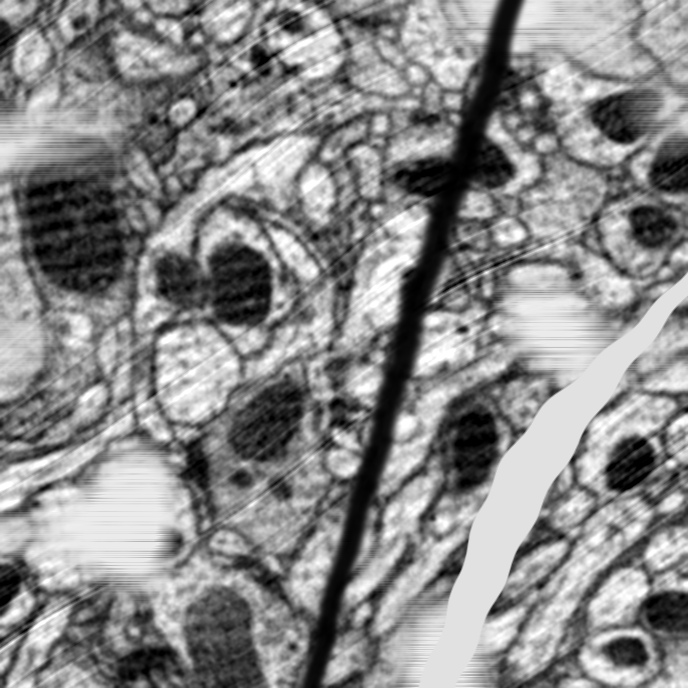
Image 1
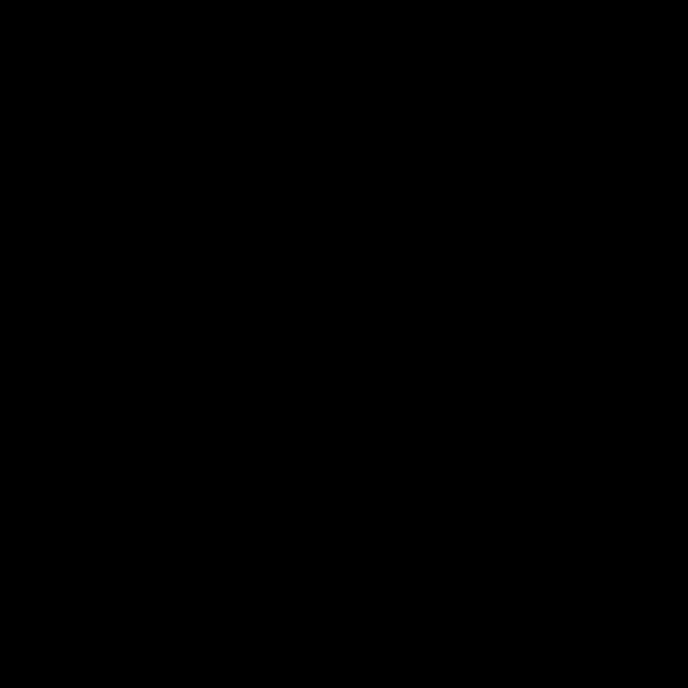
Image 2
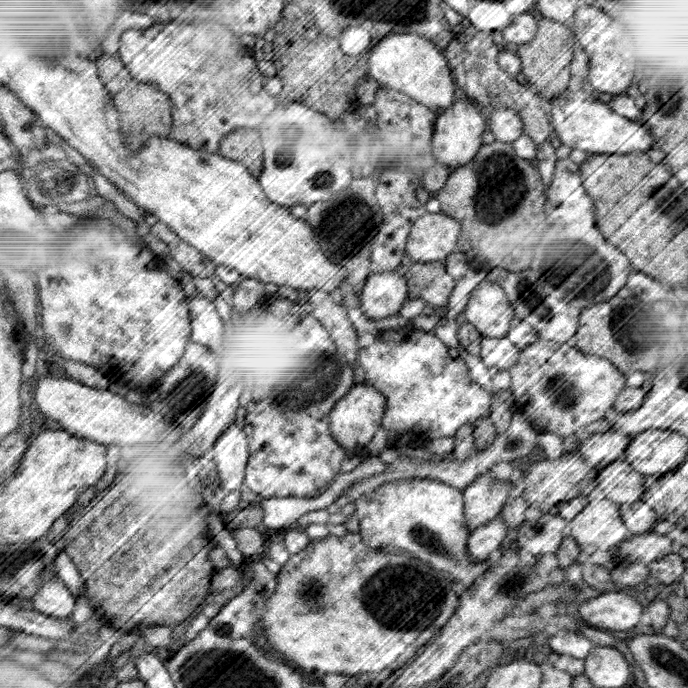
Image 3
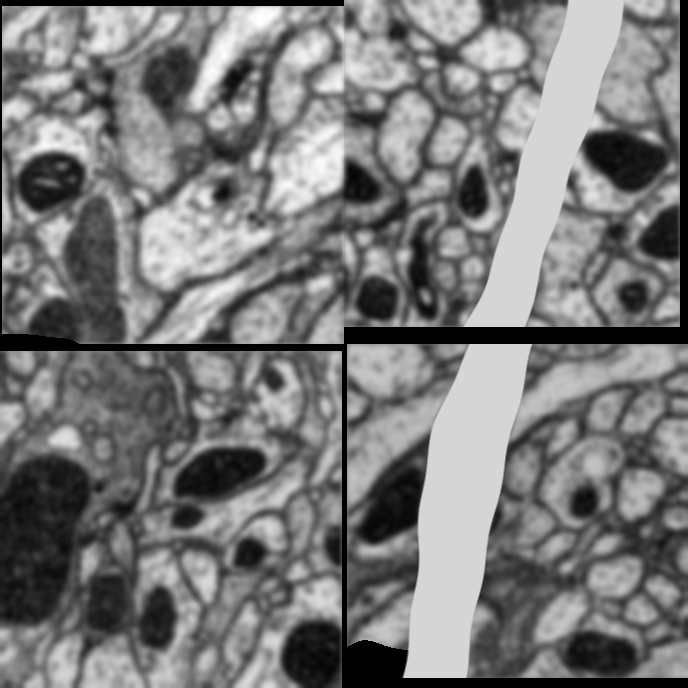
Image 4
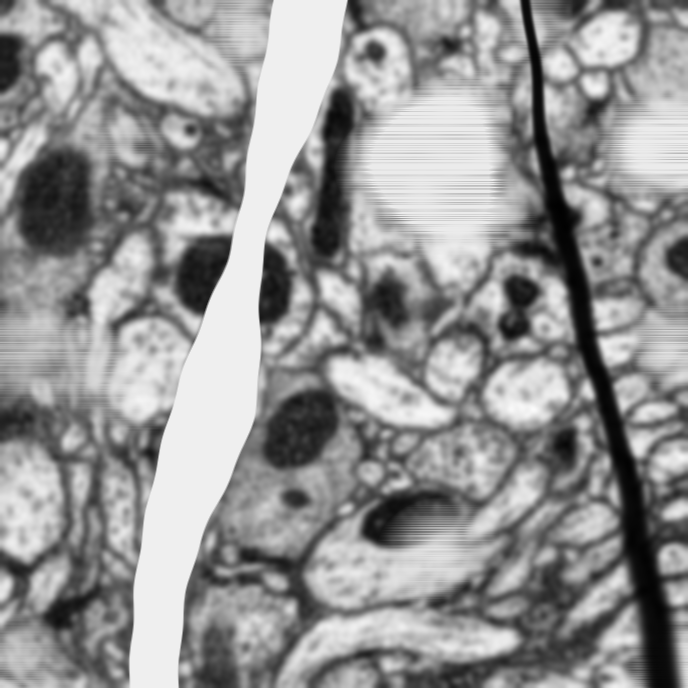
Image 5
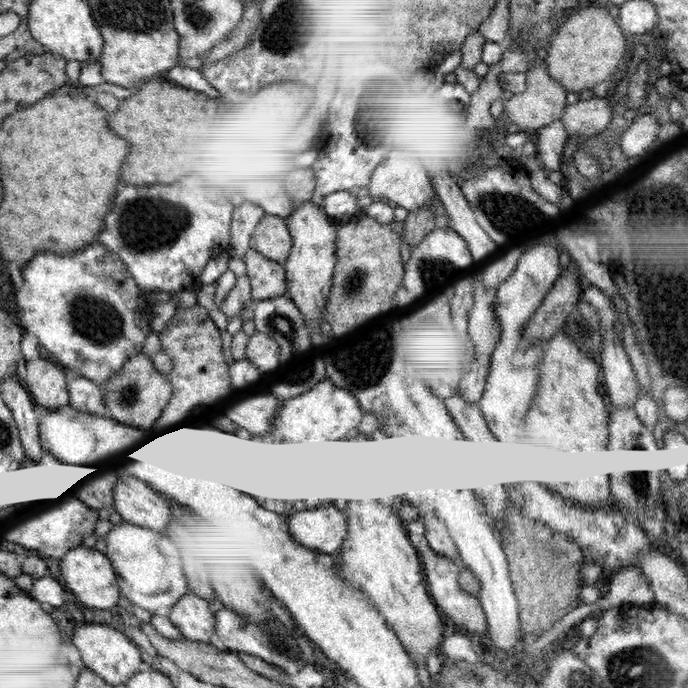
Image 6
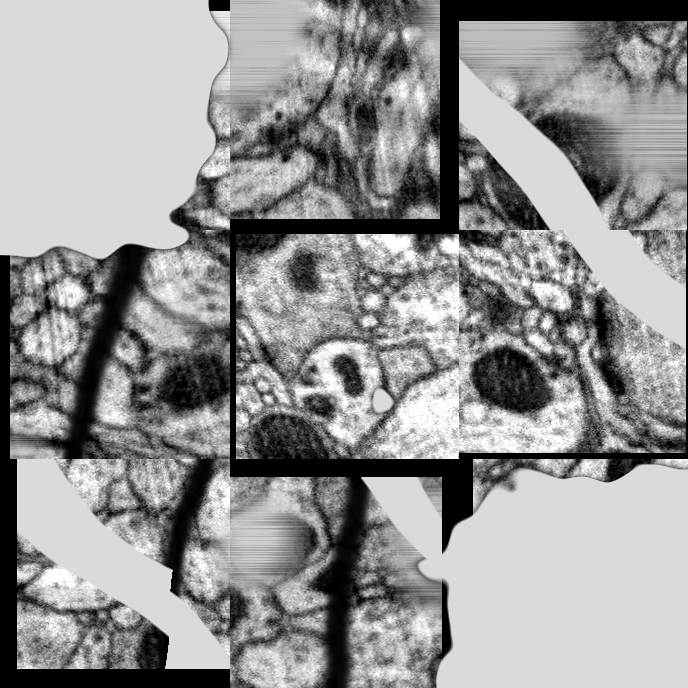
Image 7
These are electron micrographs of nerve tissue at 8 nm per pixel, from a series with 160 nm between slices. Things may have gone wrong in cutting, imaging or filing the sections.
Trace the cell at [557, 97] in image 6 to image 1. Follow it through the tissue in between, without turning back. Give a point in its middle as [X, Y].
[225, 20]

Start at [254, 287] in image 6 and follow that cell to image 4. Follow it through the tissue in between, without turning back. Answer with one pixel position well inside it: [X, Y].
[435, 185]

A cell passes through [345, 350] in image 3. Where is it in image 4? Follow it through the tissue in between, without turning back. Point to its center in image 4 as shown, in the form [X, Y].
[299, 514]

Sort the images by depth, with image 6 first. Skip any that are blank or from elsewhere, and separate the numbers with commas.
6, 4, 1, 5, 7, 3

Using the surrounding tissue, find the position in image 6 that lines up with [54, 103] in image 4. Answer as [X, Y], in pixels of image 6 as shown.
[643, 589]

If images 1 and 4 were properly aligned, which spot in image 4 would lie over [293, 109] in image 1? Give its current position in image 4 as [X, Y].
[261, 470]

